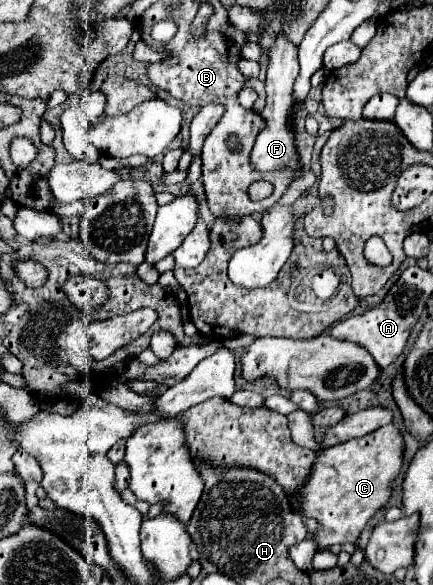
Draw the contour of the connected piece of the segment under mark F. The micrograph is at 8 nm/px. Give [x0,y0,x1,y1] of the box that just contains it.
[251,36,301,180]

